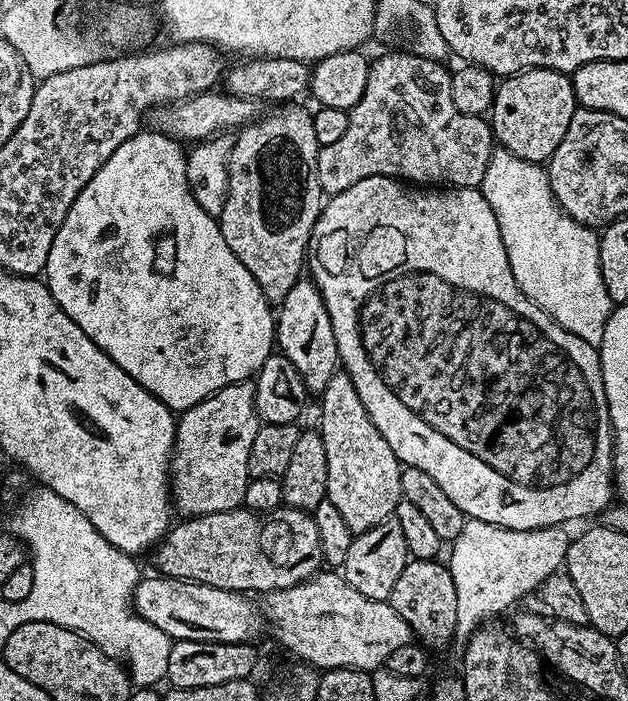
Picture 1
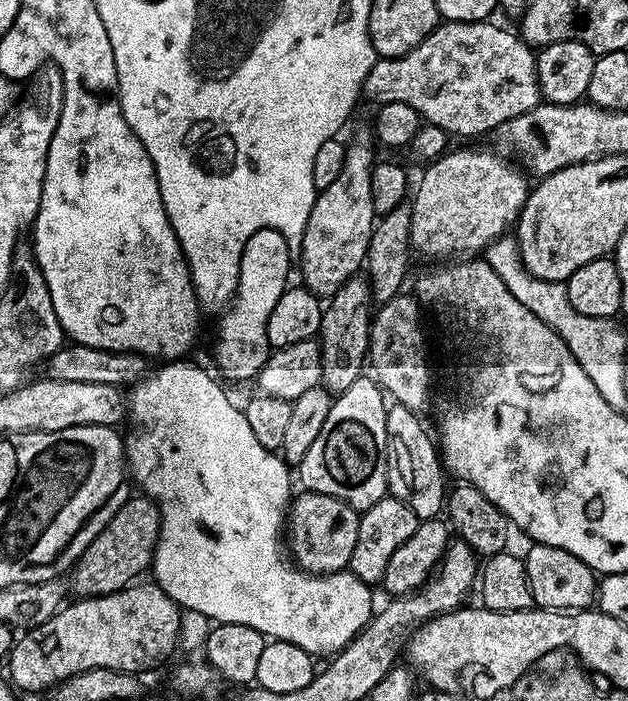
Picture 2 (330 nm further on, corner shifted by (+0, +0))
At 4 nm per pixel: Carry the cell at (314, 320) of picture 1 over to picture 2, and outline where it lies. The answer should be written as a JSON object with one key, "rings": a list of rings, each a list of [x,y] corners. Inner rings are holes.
{"rings":[[[371,131],[360,132],[344,149],[344,161],[338,170],[338,178],[330,186],[319,189],[310,218],[306,222],[306,234],[298,253],[300,272],[304,275],[303,287],[321,298],[330,298],[350,277],[365,267],[372,226],[378,217],[374,202],[370,202],[370,178],[372,166],[378,156],[372,153],[374,136]]]}

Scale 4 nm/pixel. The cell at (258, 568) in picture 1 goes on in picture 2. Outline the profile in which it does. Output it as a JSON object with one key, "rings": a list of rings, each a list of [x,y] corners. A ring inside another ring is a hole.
{"rings":[[[301,491],[286,513],[286,544],[292,547],[291,559],[313,576],[325,577],[329,572],[345,571],[350,554],[354,554],[354,542],[358,542],[360,517],[355,508],[330,494]]]}

